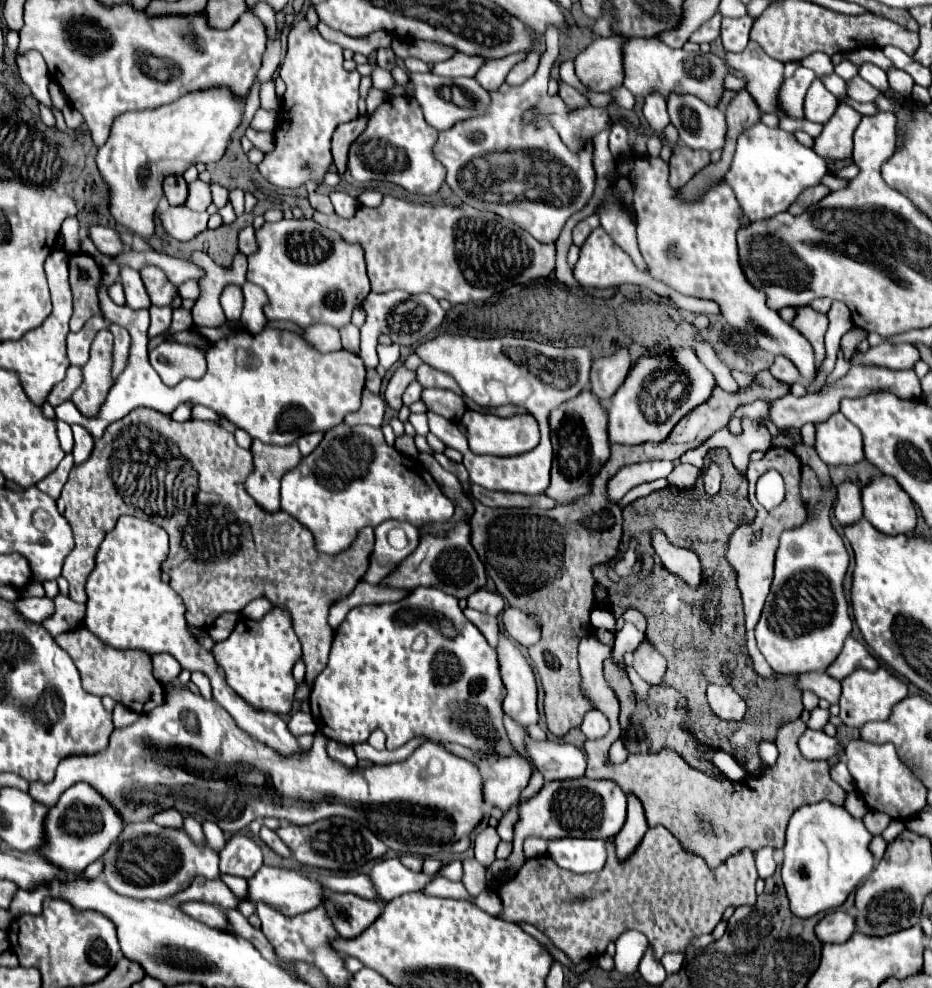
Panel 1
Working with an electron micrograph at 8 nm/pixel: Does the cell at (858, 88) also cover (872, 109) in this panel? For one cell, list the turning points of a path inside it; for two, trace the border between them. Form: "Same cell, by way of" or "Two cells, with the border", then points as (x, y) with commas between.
Two cells, with the border (847, 95), (849, 96), (849, 98), (855, 100), (855, 102), (861, 104), (876, 103)

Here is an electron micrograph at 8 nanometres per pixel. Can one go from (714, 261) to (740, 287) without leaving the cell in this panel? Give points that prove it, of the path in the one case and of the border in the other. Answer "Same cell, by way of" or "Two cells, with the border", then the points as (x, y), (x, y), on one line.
Same cell, by way of (730, 270)

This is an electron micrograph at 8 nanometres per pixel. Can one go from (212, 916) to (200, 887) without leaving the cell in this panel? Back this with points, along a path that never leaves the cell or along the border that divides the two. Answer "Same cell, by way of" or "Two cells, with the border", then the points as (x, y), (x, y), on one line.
Two cells, with the border (178, 905), (181, 905), (183, 902), (203, 901), (204, 903), (214, 904), (215, 906), (221, 907), (222, 909)

